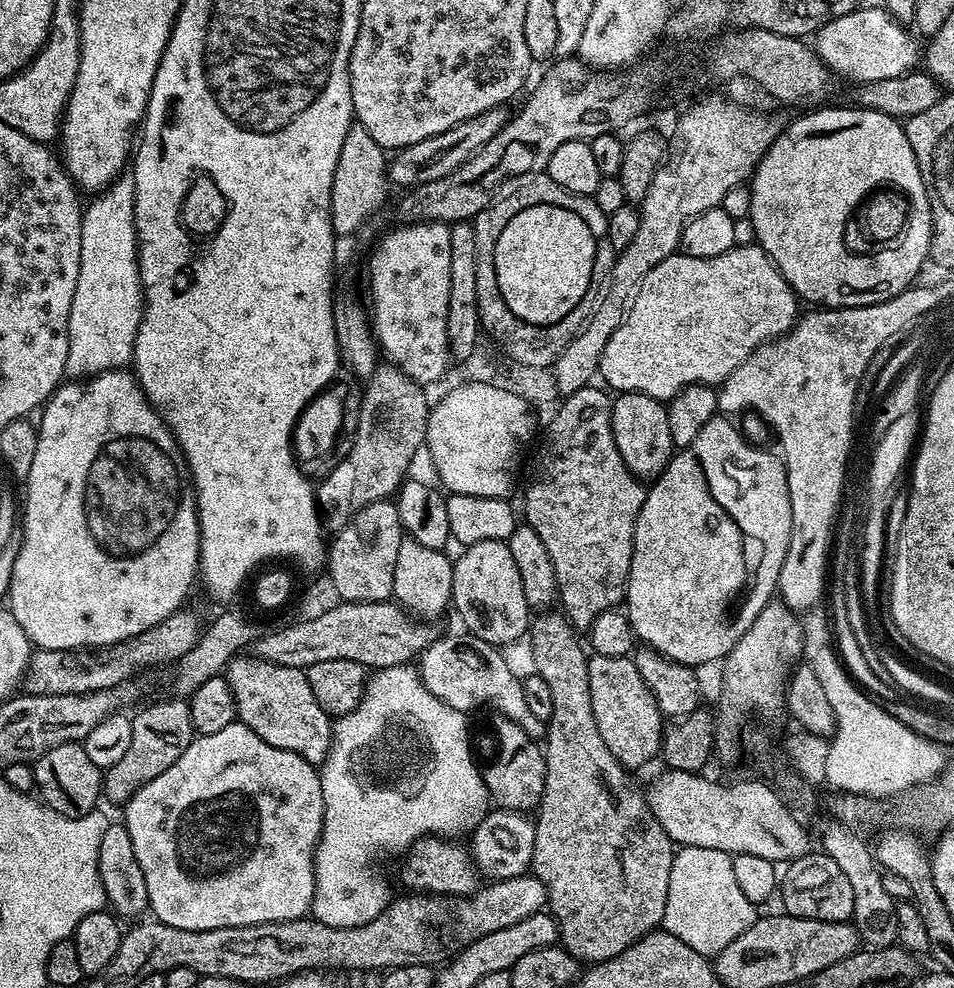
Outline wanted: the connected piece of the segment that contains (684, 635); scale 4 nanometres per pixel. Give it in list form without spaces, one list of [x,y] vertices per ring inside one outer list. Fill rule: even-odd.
[[[716,415],[706,426],[702,426],[698,438],[690,442],[690,446],[679,449],[669,460],[664,471],[651,481],[647,489],[642,510],[638,514],[638,522],[634,526],[634,542],[632,543],[632,561],[628,571],[628,587],[626,589],[626,615],[632,623],[632,635],[641,645],[660,652],[667,660],[689,666],[712,664],[723,661],[725,656],[734,650],[738,638],[754,626],[754,618],[762,614],[767,604],[773,603],[780,586],[782,562],[786,562],[786,550],[790,546],[792,537],[792,507],[790,506],[790,490],[788,489],[788,475],[784,469],[784,461],[779,455],[771,456],[760,448],[744,441],[744,436],[731,424],[731,419],[723,415]]]

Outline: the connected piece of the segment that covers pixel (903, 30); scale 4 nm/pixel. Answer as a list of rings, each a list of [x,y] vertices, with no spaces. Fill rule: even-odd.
[[[861,6],[850,14],[842,14],[842,18],[834,18],[823,24],[820,31],[815,33],[814,51],[828,69],[849,76],[852,82],[898,78],[913,71],[922,60],[921,45],[916,45],[917,37],[912,37],[908,32],[909,29],[884,11],[883,7]]]

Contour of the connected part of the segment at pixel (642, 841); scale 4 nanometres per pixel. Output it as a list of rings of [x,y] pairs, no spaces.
[[[548,610],[543,614],[537,615],[540,616],[531,621],[530,624],[530,640],[532,636],[532,660],[536,663],[536,668],[534,668],[535,675],[541,676],[544,681],[550,685],[550,694],[554,697],[554,710],[550,714],[550,718],[546,722],[546,736],[548,732],[548,741],[543,741],[542,747],[544,749],[544,761],[546,762],[546,778],[544,779],[544,793],[540,799],[540,807],[534,816],[534,823],[536,825],[536,833],[534,834],[534,858],[532,859],[531,871],[534,875],[537,876],[539,880],[546,886],[548,891],[548,902],[547,907],[550,909],[551,915],[555,916],[556,922],[558,925],[558,940],[559,943],[563,946],[571,956],[575,956],[577,960],[581,962],[591,962],[592,964],[601,964],[604,960],[609,960],[614,958],[618,954],[622,954],[622,950],[626,950],[634,942],[638,942],[647,932],[657,931],[661,927],[662,921],[664,919],[664,911],[666,910],[666,894],[670,890],[670,866],[672,865],[672,858],[674,855],[674,845],[672,839],[666,834],[666,830],[662,830],[662,826],[658,822],[658,818],[654,816],[648,805],[645,793],[642,791],[642,788],[639,788],[634,781],[631,780],[629,769],[625,768],[624,765],[618,762],[618,758],[614,758],[614,754],[610,752],[610,746],[606,746],[606,742],[602,742],[602,734],[598,734],[598,722],[594,722],[594,706],[590,702],[590,674],[588,673],[588,657],[589,653],[586,651],[585,645],[582,643],[580,645],[580,640],[578,637],[577,629],[573,628],[568,622],[567,616],[561,614],[556,610]]]

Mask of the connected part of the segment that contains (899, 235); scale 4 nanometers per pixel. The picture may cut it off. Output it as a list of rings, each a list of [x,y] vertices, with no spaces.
[[[880,181],[863,191],[859,200],[849,208],[845,216],[842,244],[856,255],[874,257],[904,243],[908,228],[912,225],[912,192],[893,181]]]

